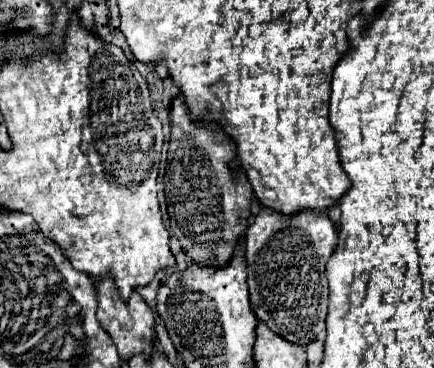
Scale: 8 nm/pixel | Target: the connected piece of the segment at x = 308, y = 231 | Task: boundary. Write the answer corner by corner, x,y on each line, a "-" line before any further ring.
262,208
246,232
246,264
252,310
272,332
284,340
308,346
322,338
328,310
326,262
336,248
338,234
322,212
300,212
284,218
270,208

